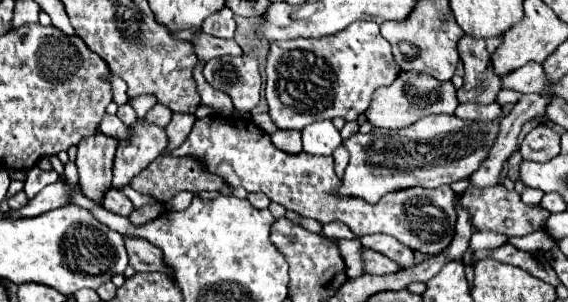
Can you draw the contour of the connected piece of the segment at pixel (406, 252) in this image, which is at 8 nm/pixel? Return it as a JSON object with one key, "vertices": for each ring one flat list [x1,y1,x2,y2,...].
{"vertices":[[209,115,197,119,185,143,171,155,197,155,203,159,211,173,221,175,231,187,245,187,253,193,261,191,273,203,281,203,283,207,297,211,305,217,313,217,323,225,329,221,341,221,355,233,355,237,359,237,363,247,371,247,387,255,403,269,415,265,413,251,439,255,451,243,455,233,457,193,449,185,435,189,409,187,405,191,393,191,383,195,383,199,379,199,379,203,375,205,359,197,343,199,335,193,335,189,339,189,341,179,335,175,333,157,307,155,305,151,299,155,287,155,285,151,277,151,277,147,271,143,271,137,265,131,259,131,259,127,255,127,255,123,245,117]]}

